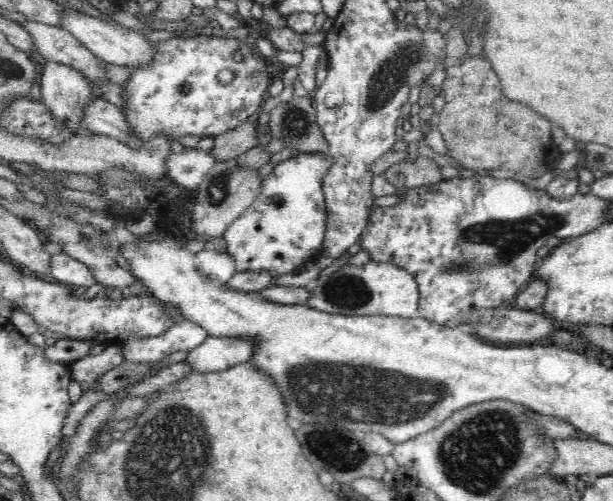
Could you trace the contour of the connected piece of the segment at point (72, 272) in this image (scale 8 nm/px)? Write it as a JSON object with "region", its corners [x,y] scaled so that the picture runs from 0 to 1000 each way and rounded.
{"region":[[[103,503],[83,509],[80,557],[113,573],[148,573],[160,563],[139,527]]]}

